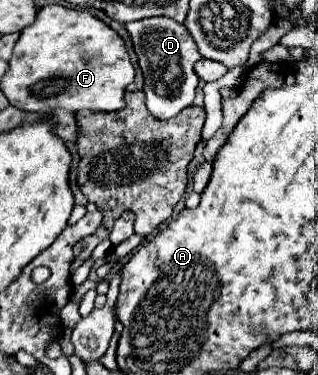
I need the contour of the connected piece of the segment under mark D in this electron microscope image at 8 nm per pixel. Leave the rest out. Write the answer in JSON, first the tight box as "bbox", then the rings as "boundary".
{"bbox":[124,17,200,119],"boundary":[[[146,17],[140,21],[130,21],[124,27],[132,37],[132,45],[138,55],[138,65],[144,73],[148,111],[154,117],[168,119],[192,105],[196,93],[174,93],[174,79],[198,79],[194,73],[194,63],[200,59],[200,53],[188,29],[170,17]]]}

